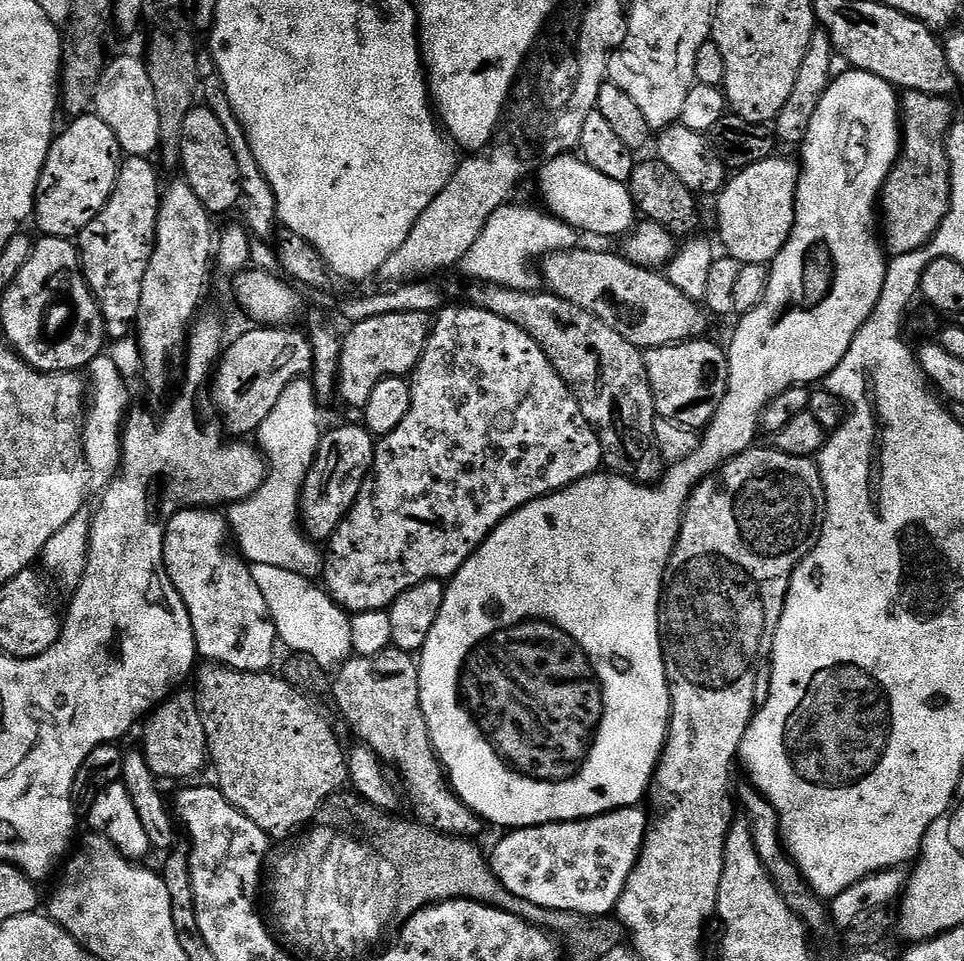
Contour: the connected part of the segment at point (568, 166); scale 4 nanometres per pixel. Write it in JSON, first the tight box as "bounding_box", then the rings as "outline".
{"bounding_box":[539,155,637,237],"outline":[[[579,155],[554,157],[539,169],[539,176],[544,183],[543,207],[581,233],[623,237],[637,223],[636,204],[627,184],[614,182],[614,178],[606,178],[606,174],[598,174],[598,170],[594,170],[594,166],[587,164]]]}

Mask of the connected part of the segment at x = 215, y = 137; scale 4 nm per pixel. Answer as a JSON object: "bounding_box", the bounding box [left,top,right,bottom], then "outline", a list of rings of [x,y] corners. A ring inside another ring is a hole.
{"bounding_box":[180,106,241,212],"outline":[[[193,106],[186,114],[180,143],[180,168],[183,179],[188,181],[190,190],[198,194],[208,212],[228,212],[241,203],[238,165],[231,150],[231,140],[227,138],[223,124],[205,106]]]}

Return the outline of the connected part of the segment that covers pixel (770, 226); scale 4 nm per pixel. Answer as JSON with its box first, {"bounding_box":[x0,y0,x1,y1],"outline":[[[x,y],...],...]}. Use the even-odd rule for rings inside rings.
{"bounding_box":[715,155,800,265],"outline":[[[772,155],[769,160],[763,160],[758,162],[754,166],[749,168],[739,169],[725,183],[724,187],[720,189],[718,195],[715,197],[716,200],[716,224],[720,227],[720,240],[724,243],[723,251],[734,257],[740,265],[742,264],[767,264],[771,265],[772,259],[779,254],[782,250],[782,246],[786,246],[786,242],[790,238],[790,234],[794,230],[796,225],[796,191],[798,190],[798,182],[800,181],[800,170],[795,159],[792,160],[779,160],[779,155]]]}

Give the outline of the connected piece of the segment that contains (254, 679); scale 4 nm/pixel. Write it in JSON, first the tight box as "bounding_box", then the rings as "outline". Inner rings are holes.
{"bounding_box":[194,662,348,838],"outline":[[[204,662],[195,669],[194,691],[208,739],[210,764],[216,767],[216,776],[220,779],[220,792],[269,838],[276,838],[288,836],[303,824],[311,825],[316,820],[316,811],[346,784],[348,757],[335,730],[308,701],[311,699],[289,684],[283,675],[272,675],[271,671],[243,672],[227,668],[225,664]]]}

